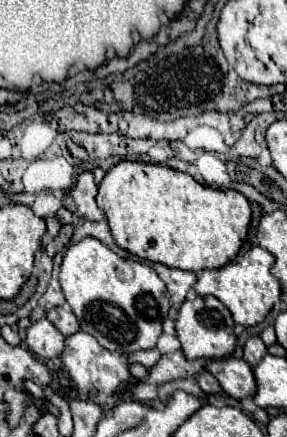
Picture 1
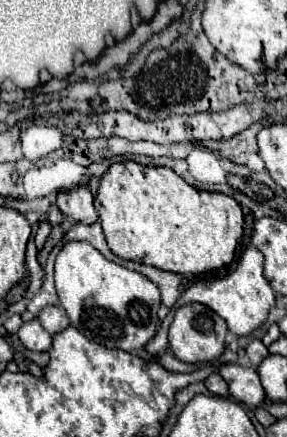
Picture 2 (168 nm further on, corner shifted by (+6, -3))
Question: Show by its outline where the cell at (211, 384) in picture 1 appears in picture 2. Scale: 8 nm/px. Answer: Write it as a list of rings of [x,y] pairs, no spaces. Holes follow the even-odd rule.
[[[211,374],[211,376],[205,380],[205,386],[207,386],[213,394],[217,394],[217,396],[229,396],[229,386],[227,386],[227,382],[225,382],[219,374]]]

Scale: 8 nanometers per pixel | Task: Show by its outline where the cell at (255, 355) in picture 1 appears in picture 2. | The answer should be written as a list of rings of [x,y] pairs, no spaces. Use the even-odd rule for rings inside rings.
[[[253,340],[253,342],[247,346],[247,356],[251,358],[253,366],[259,366],[259,364],[269,356],[269,350],[267,350],[267,346],[265,346],[261,340]]]

